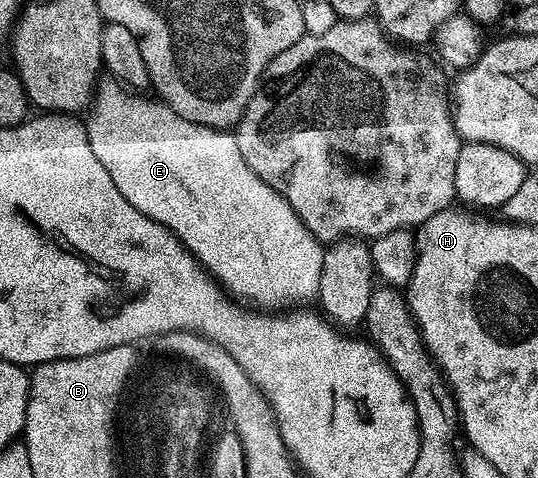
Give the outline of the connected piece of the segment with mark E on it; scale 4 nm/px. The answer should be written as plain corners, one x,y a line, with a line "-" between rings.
103,84
97,90
96,98
88,113
90,121
88,120
86,125
86,134
94,144
96,159
100,159
100,163
104,163
104,171
108,171
108,175
112,175
112,183
116,183
120,195
124,195
124,199
128,199
128,203
132,203
132,207
136,207
136,211
148,215
148,219
156,219
156,223
160,223
174,232
182,240
184,248
201,263
202,268
222,286
231,298
237,299
239,302
247,301
247,303
242,302
247,306
259,305
262,309
284,309
282,311
289,310
291,307
305,306
302,305
305,301
313,302
318,296
320,287
323,242
317,241
308,231
308,227
304,227
304,223
298,218
296,211
292,211
289,203
276,190
270,189
268,183
264,183
260,179
260,175
256,175
256,171
252,171
252,167
248,167
248,163
244,163
244,155
240,155
237,136
224,129
209,129
203,125
192,123
188,119
176,115
176,111
172,111
167,105
162,104
161,100
148,101
144,98
146,96
137,95
121,84
109,84

